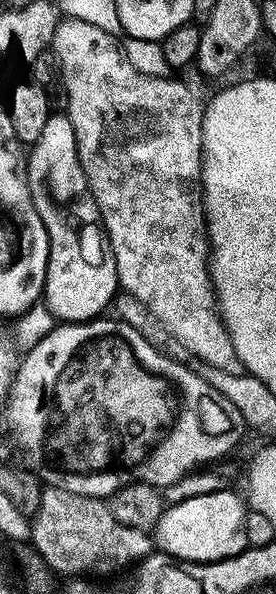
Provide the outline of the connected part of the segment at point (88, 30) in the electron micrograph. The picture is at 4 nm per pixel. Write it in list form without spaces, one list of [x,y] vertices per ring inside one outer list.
[[[61,18],[58,22],[57,29],[54,32],[54,38],[51,45],[51,52],[54,52],[54,54],[57,55],[57,60],[61,63],[61,76],[65,79],[65,92],[69,95],[69,109],[67,109],[67,115],[71,122],[71,126],[75,126],[75,142],[77,143],[79,162],[83,166],[83,174],[87,178],[91,194],[99,206],[101,220],[105,223],[105,232],[109,235],[109,245],[113,251],[115,266],[117,267],[117,283],[126,293],[129,293],[133,295],[135,299],[138,299],[139,302],[155,316],[161,324],[162,329],[164,329],[168,335],[179,338],[179,342],[183,342],[183,346],[187,346],[187,350],[191,350],[191,354],[195,354],[195,358],[207,362],[207,366],[216,366],[218,370],[223,370],[227,374],[239,374],[240,372],[245,371],[245,367],[243,366],[243,362],[239,362],[239,354],[235,354],[235,346],[231,342],[231,334],[227,334],[227,330],[225,329],[225,322],[221,318],[221,310],[217,306],[217,296],[213,292],[213,279],[209,273],[209,228],[205,225],[205,192],[201,188],[201,151],[203,150],[203,118],[205,117],[203,100],[200,100],[200,98],[197,97],[181,80],[173,80],[174,78],[170,78],[169,76],[148,76],[139,70],[135,70],[135,66],[131,66],[131,62],[125,57],[125,49],[119,43],[119,40],[117,44],[117,39],[118,37],[114,35],[114,33],[108,32],[107,30],[99,30],[99,26],[91,26],[91,22]]]

